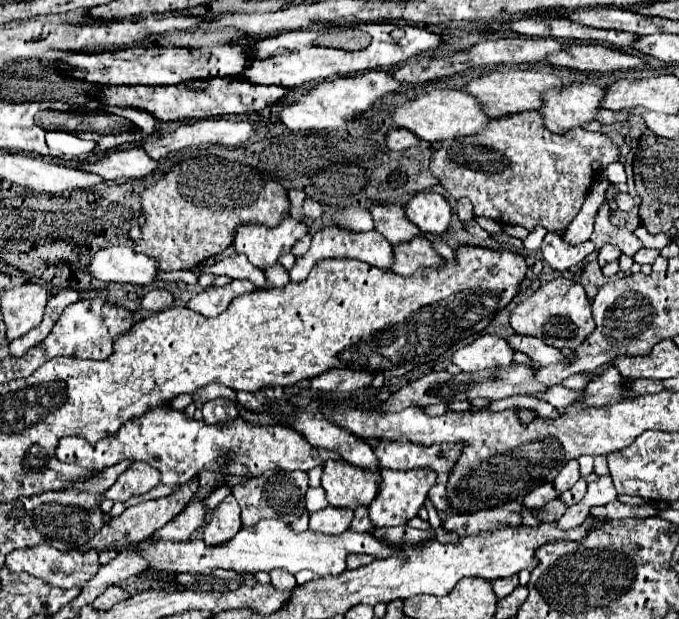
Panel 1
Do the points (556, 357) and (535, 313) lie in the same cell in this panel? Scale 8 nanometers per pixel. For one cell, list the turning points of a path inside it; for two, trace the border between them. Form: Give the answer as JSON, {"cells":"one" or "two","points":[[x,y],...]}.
{"cells":"two","points":[[514,333],[540,338],[546,345],[560,350]]}

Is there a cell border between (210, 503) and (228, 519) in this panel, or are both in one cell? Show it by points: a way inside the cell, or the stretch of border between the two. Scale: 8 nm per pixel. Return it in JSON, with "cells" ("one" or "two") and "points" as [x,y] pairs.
{"cells":"two","points":[[213,510],[229,494],[233,493]]}

